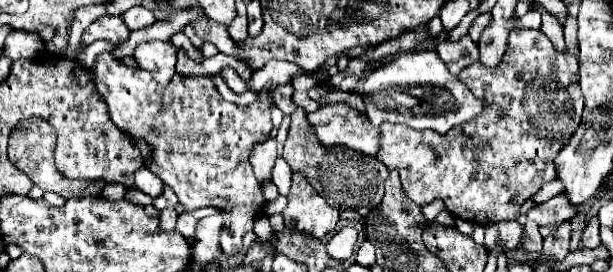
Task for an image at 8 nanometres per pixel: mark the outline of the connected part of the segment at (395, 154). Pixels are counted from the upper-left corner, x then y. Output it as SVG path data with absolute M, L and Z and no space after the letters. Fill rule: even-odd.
M515 29L509 35L509 49L499 65L485 67L481 63L473 63L459 73L459 79L473 89L475 95L489 101L477 119L451 129L447 135L439 135L435 131L415 131L407 125L383 123L377 159L389 169L399 169L403 191L421 207L433 199L443 199L451 215L473 223L489 225L505 219L517 219L521 203L535 195L545 181L555 179L553 159L559 149L567 145L571 133L575 133L581 125L583 93L579 89L577 57L571 51L557 51L541 31Z

